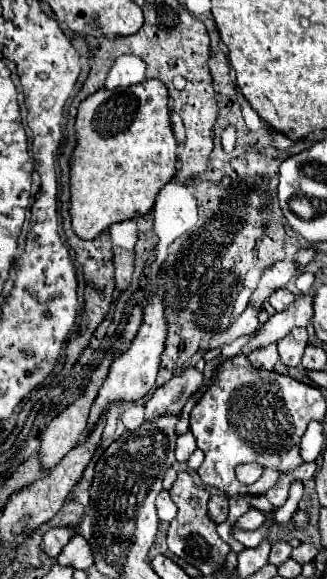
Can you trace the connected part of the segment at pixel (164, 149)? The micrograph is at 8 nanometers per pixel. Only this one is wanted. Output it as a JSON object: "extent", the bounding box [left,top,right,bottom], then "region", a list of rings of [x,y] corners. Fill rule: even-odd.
{"extent":[70,80,178,240],"region":[[[160,80],[128,88],[102,88],[88,96],[76,118],[78,146],[72,154],[70,214],[82,240],[94,240],[116,222],[152,212],[158,192],[176,176],[178,140],[170,122],[170,94]]]}

